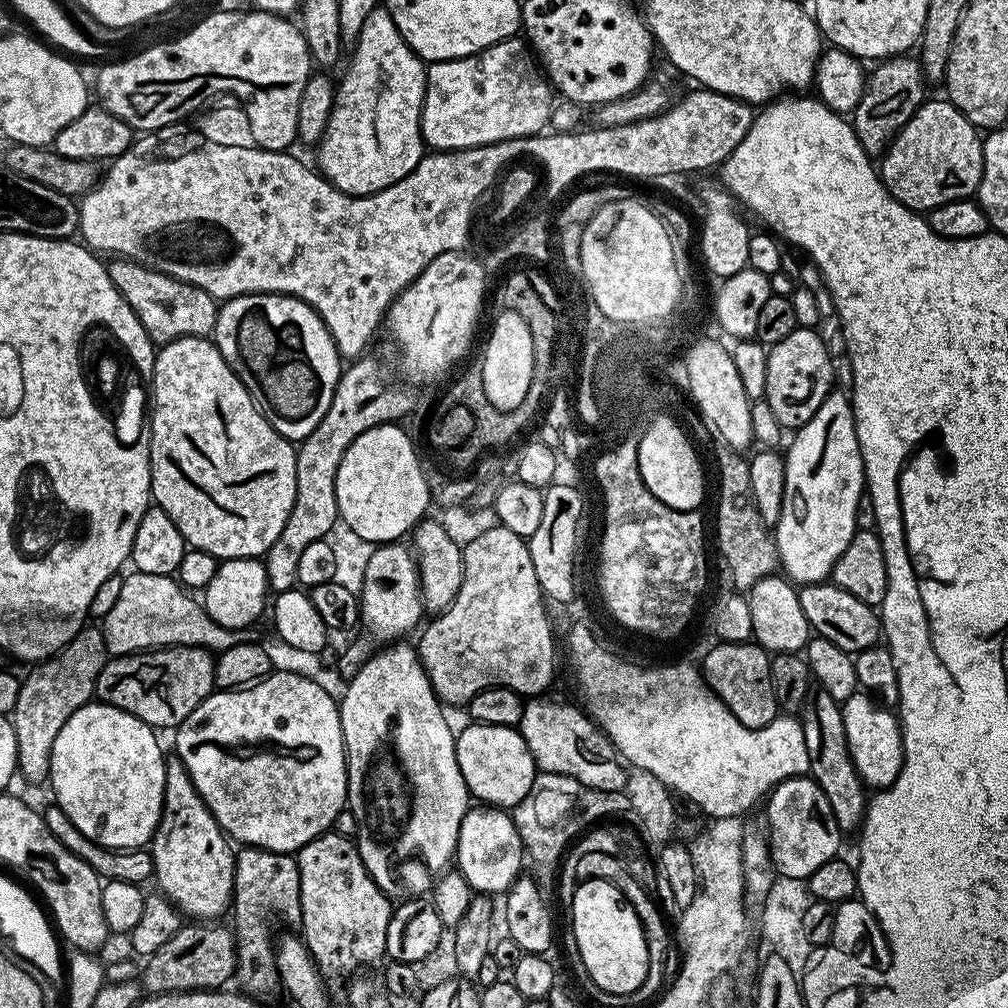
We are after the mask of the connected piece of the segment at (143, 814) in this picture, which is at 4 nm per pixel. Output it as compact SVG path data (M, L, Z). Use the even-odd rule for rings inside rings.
M89 702L82 706L62 726L58 738L54 738L54 750L50 754L50 785L55 803L78 826L86 838L107 848L143 848L151 845L152 836L164 809L164 783L166 754L158 750L153 728L134 718L134 714L109 704Z

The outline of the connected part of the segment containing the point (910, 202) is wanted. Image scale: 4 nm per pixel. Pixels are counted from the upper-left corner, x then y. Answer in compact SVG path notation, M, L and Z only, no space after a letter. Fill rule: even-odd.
M947 98L925 99L902 126L878 164L878 175L888 192L913 212L927 214L946 202L977 195L984 169L981 133Z

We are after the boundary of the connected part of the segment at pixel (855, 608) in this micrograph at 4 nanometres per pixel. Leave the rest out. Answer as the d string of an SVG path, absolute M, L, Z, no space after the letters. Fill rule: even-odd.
M831 582L805 584L799 593L802 614L806 614L809 629L819 639L834 642L834 646L853 654L877 647L882 636L882 621L873 605L858 602L854 594L846 594L846 590Z

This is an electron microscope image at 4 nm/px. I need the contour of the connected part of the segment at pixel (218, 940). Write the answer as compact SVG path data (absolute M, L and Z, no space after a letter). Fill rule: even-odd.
M188 922L153 956L147 957L144 984L152 994L220 990L238 965L238 944L220 922Z

